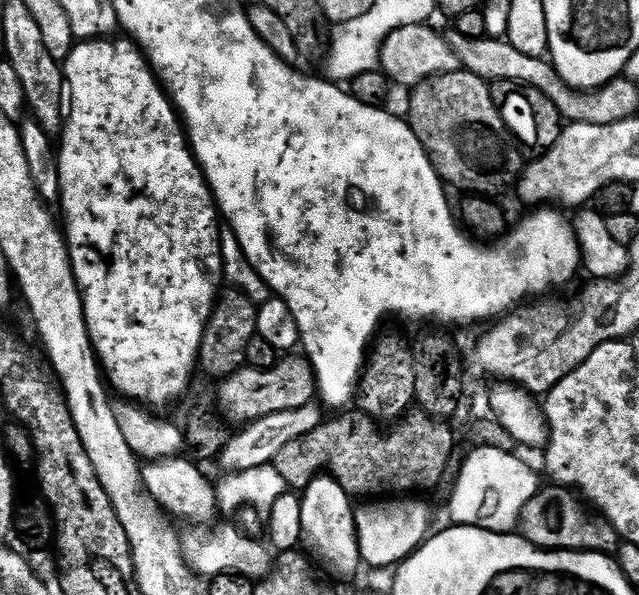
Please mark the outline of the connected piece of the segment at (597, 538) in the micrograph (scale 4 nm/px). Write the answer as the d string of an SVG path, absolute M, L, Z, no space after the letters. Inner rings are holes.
M551 487L545 492L544 489L537 491L536 497L524 507L519 523L524 539L540 548L565 552L612 554L621 547L622 537L619 530L609 520L590 510L589 505L573 489Z

